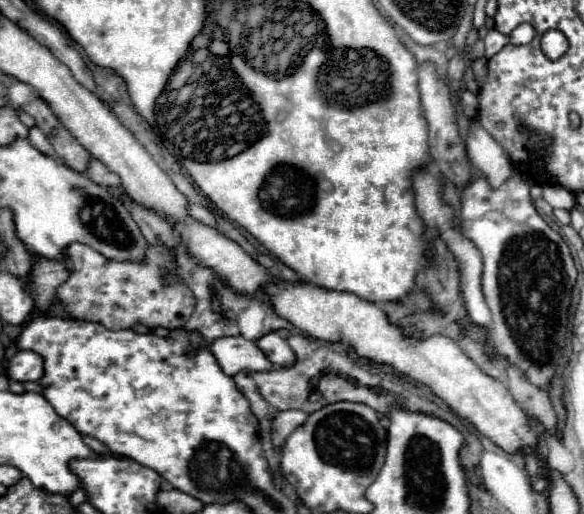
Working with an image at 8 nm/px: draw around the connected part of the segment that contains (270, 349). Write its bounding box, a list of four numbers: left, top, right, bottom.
[256,333,294,367]

